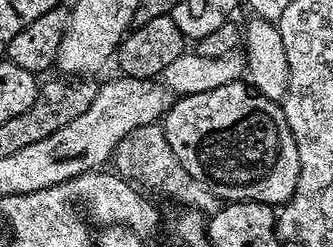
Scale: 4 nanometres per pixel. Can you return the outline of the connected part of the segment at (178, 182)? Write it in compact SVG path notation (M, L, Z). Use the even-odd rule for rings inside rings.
M160 122L148 123L127 133L127 137L123 137L123 141L119 141L119 145L113 151L111 163L112 166L117 166L114 167L116 174L122 179L130 180L137 185L146 183L147 186L162 191L167 198L182 203L182 208L200 211L206 216L217 212L217 196L211 189L207 189L207 185L203 185L203 181L195 181L195 177L191 177L191 173L187 173L187 169L179 165L179 157L171 153L171 145L167 145L165 129Z

